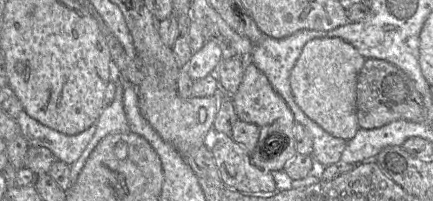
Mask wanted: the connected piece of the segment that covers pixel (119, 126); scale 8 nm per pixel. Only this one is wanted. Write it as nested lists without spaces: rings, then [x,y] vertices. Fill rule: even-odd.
[[[113,65],[111,81],[116,84],[115,98],[111,104],[104,107],[96,123],[96,131],[79,159],[70,165],[70,185],[76,182],[86,160],[105,136],[111,133],[126,133],[130,131],[123,107],[124,88],[119,79],[119,72],[113,69]]]

